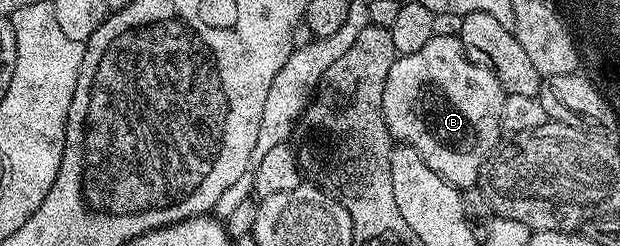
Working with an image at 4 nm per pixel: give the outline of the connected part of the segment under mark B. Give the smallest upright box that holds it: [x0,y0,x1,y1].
[383,33,505,189]

